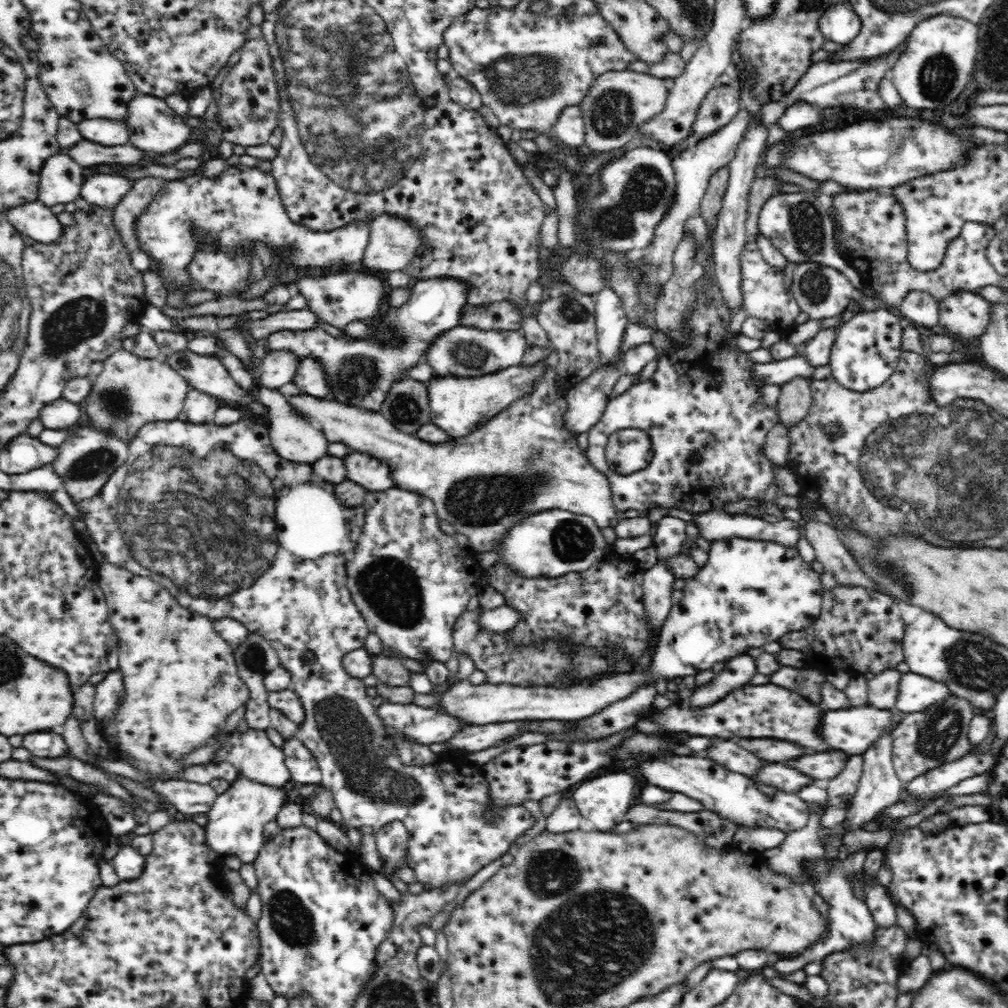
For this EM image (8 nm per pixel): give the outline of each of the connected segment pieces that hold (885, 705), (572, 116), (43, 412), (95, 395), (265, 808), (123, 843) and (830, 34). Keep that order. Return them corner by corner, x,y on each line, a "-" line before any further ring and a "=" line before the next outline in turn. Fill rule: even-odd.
886,669
867,680
866,704
879,709
895,709
900,678
902,673
897,669
=
578,105
564,107
552,130
552,134
561,140
564,148
573,151
584,144
584,132
584,120
582,120
581,108
=
58,398
40,409
39,419
45,428
49,430
64,430
69,426
80,422
80,406
78,403
=
122,348
103,363
101,373
93,376
92,391
83,400
86,403
84,414
88,426
115,432
124,443
130,444
137,430
150,421
178,419
191,388
183,376
166,361
138,357
=
246,775
238,776
230,788
217,796
214,805
207,813
208,845
216,853
236,855
242,861
242,865
253,864
265,843
264,830
272,820
276,819
282,806
285,806
284,802
286,802
284,788
258,783
256,780
248,779
=
123,835
119,839
119,851
110,861
120,881
131,881
144,872
145,856
132,847
135,836
=
838,2
824,10
817,20
817,26
824,38
843,45
859,33
861,20
848,4

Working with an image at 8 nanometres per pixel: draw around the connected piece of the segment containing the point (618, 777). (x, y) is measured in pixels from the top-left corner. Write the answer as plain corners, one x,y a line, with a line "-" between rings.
612,772
594,780
584,780
572,789
573,794
568,794
572,797
579,813
586,820
590,820
596,827
598,832
611,832
617,824
626,822
626,814
631,806
635,803
634,798
634,774
626,774
626,772

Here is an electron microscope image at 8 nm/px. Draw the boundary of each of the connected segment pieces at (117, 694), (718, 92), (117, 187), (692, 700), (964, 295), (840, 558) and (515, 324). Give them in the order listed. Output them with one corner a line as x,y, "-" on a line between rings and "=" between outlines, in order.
119,669
108,671
104,679
95,685
93,717
98,718
98,720
110,718
123,696
123,675
=
735,84
721,85
709,90
703,98
691,134
706,138
729,124
742,108
741,92
=
96,172
85,176
81,184
80,196
88,203
96,203
98,207
112,209
121,201
122,197
131,191
135,181
112,173
=
747,653
731,658
724,669
716,674
710,682
693,690
685,703
692,707
705,707
727,695
732,688
749,684
750,678
756,673
754,658
=
958,289
939,302
939,324
961,343
982,338
990,324
991,302
977,292
=
806,521
804,534
815,550
815,558
836,577
838,585
864,585
864,588
884,592
861,572
861,568
841,544
839,531
832,528
832,524
=
509,300
482,304
479,306
467,305
462,310
460,325
470,325
472,328
500,330
522,330
522,317
519,308

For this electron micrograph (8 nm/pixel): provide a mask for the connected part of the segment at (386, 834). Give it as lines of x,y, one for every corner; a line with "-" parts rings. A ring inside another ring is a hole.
393,821
386,824
376,836
377,851
382,866
378,873
386,878
396,878
396,870
407,867
409,833
404,824

